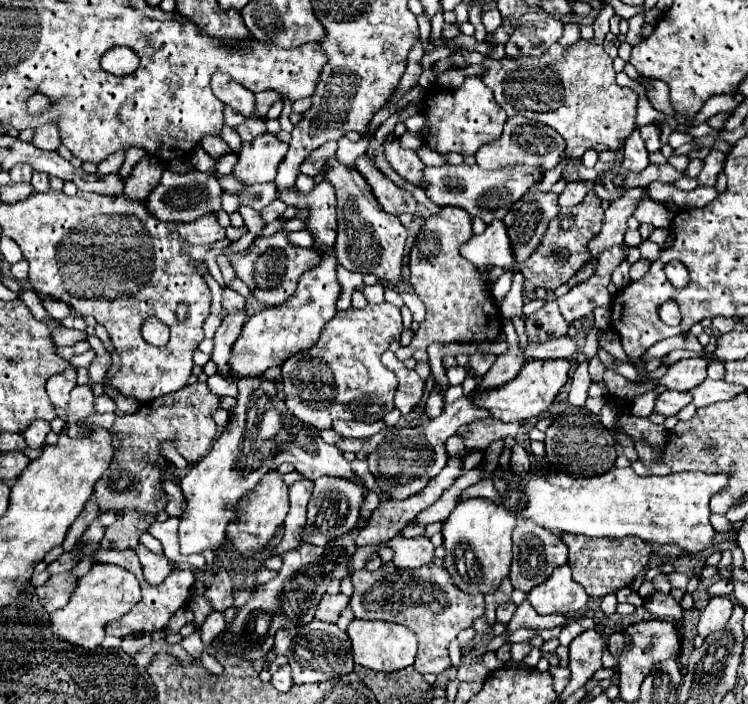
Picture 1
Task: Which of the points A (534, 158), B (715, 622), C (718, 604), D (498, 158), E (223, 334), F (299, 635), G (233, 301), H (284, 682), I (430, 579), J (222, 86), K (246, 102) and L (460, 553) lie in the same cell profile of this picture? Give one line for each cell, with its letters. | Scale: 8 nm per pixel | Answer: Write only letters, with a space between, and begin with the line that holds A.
A D
B C
E
F
G
H
I
J K
L

